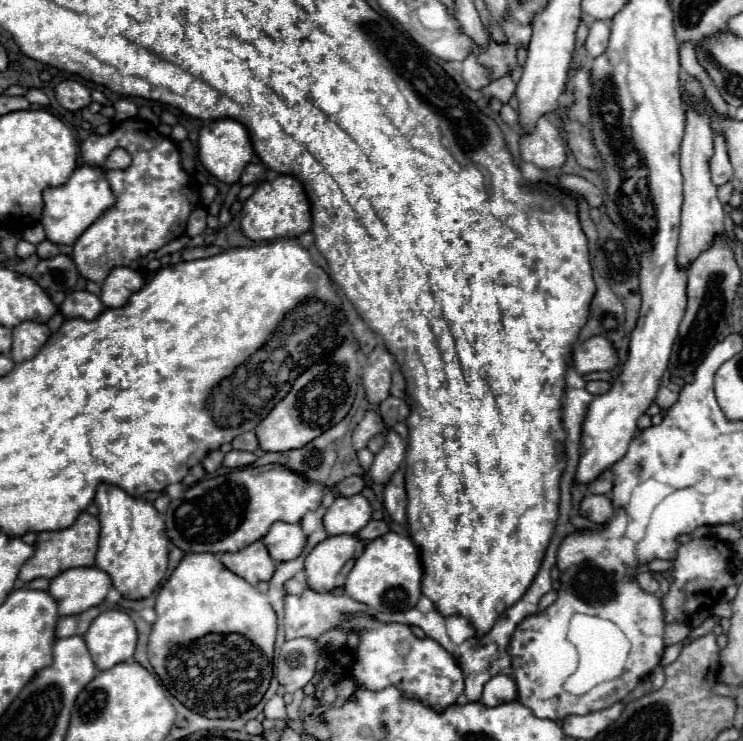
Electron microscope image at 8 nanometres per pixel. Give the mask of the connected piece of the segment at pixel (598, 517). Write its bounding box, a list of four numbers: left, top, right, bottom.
[580,496,614,524]

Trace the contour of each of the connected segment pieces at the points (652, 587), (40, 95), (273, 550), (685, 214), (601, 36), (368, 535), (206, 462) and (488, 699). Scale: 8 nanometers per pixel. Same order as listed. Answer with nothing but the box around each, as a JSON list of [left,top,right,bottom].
[[636,570,658,594],[24,88,50,107],[262,522,306,562],[676,110,724,270],[586,20,610,58],[356,520,388,542],[202,450,224,472],[480,674,518,706]]

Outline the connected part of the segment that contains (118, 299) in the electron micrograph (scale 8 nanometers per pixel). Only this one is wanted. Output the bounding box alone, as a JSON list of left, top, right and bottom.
[102,268,144,308]

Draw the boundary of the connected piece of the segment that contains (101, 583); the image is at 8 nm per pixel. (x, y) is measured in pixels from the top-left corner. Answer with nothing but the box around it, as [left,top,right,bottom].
[50,568,112,614]

